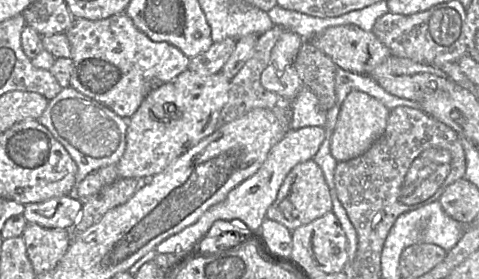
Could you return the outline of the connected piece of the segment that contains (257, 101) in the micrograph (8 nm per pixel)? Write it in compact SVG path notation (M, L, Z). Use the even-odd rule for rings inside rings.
M274 25L271 29L259 36L251 57L230 81L228 101L221 110L218 126L236 120L253 109L263 108L270 110L276 116L285 131L291 130L291 101L277 93L266 90L260 82L262 72L270 63L272 50L284 31L285 29L283 27Z

